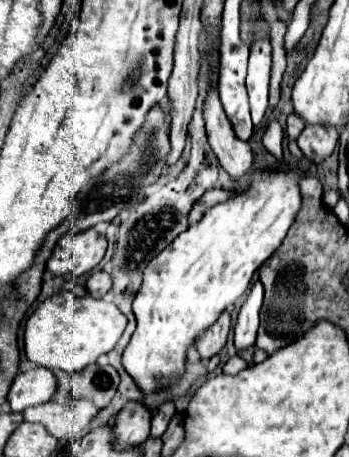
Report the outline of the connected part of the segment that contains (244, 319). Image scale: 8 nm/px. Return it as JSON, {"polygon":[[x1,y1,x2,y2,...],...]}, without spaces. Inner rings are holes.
{"polygon":[[255,282,253,288,249,290,245,304,241,306,239,316,237,316,237,324,235,324,235,348,237,348,237,352,255,346,257,330,259,330,261,304,263,304,263,284]]}

